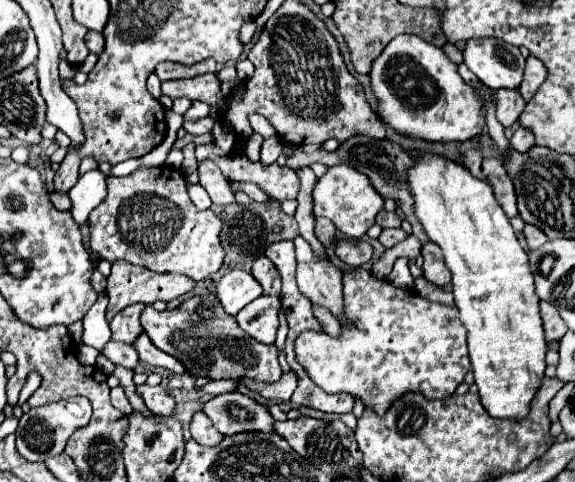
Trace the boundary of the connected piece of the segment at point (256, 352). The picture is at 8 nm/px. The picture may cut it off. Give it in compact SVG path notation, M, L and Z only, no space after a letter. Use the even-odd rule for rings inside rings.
M216 294L192 296L182 302L176 310L158 312L152 306L146 306L140 314L140 324L150 340L166 354L180 360L186 372L194 378L210 380L228 380L228 378L252 378L260 382L276 382L282 376L278 364L276 346L256 344L248 338L234 316L228 316L216 298Z

